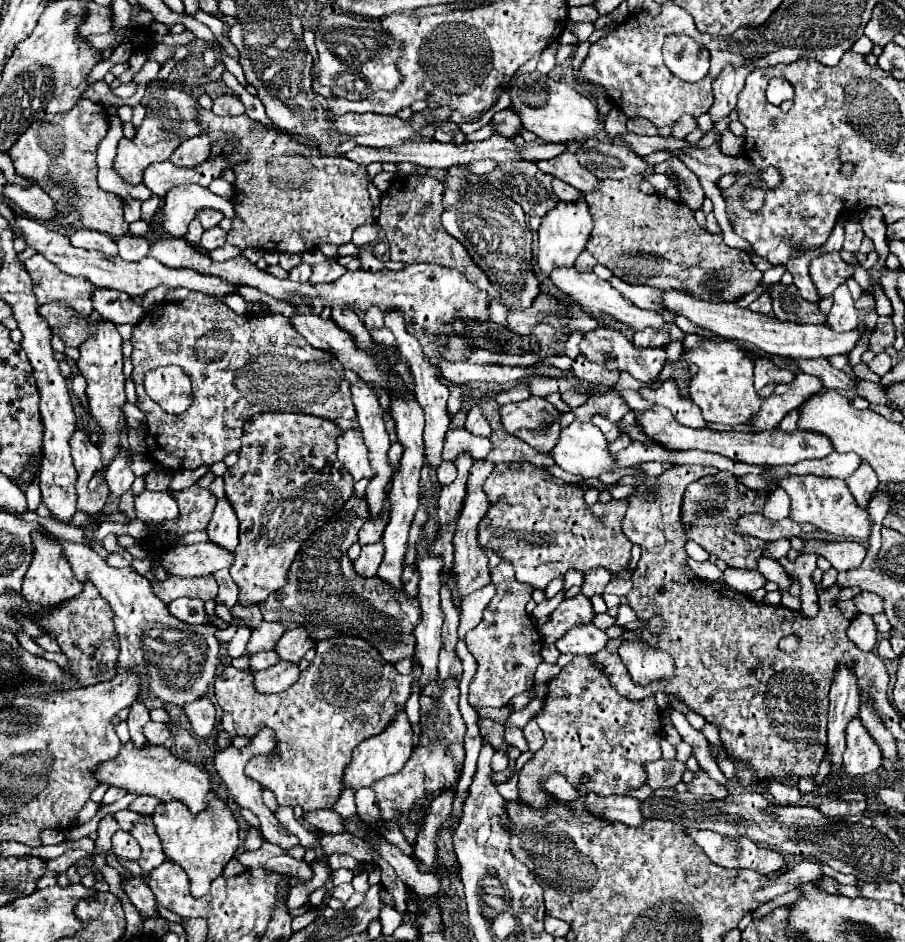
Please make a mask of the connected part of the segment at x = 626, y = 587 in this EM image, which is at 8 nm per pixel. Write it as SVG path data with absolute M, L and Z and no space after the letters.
M613 577L612 580L607 584L603 594L614 594L619 597L626 596L627 593L632 589L631 580L624 580L619 577Z

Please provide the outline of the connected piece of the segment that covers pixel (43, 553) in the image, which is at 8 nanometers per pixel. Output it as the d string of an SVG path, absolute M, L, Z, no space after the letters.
M33 531L33 545L35 545L35 555L33 555L33 563L23 579L23 599L29 603L27 605L27 615L39 625L39 617L45 611L51 611L55 607L59 607L65 601L75 599L75 595L79 595L83 591L83 583L79 583L73 577L71 565L67 563L67 559L61 555L61 547L57 543L53 543L51 539L47 539L43 533Z

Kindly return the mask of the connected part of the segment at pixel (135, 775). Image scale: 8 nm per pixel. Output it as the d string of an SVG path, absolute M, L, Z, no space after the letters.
M131 741L121 747L121 751L115 759L99 763L97 769L93 771L93 775L99 781L123 787L135 795L155 795L161 801L171 801L171 799L181 801L187 805L187 809L193 815L207 809L209 793L215 791L213 777L207 769L193 765L189 761L183 761L183 759L179 761L179 757L175 757L171 751L167 751L161 745L147 745L143 749L137 749Z

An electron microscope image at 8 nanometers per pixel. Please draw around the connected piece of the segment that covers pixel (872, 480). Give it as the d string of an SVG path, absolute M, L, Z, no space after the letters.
M861 461L859 471L851 473L851 475L845 479L845 483L847 483L849 491L853 493L855 501L859 503L859 507L867 507L867 503L869 503L869 499L871 499L871 491L875 491L875 487L879 485L879 479L877 479L875 471L871 471L871 465Z

